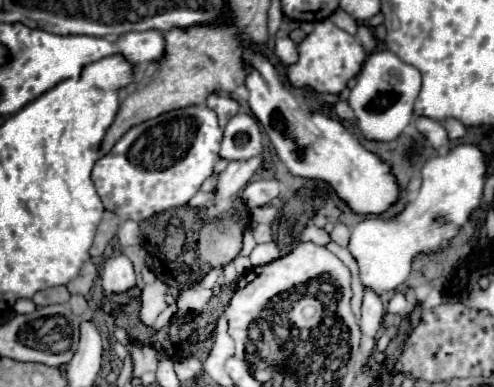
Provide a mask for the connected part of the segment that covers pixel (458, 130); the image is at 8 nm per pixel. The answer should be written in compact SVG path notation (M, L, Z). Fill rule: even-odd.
M444 119L444 121L442 121L442 125L444 125L444 129L448 131L448 135L450 135L450 139L452 139L452 141L454 141L454 139L458 139L458 137L462 137L462 135L466 133L464 125L462 125L460 121L456 121L456 119Z

